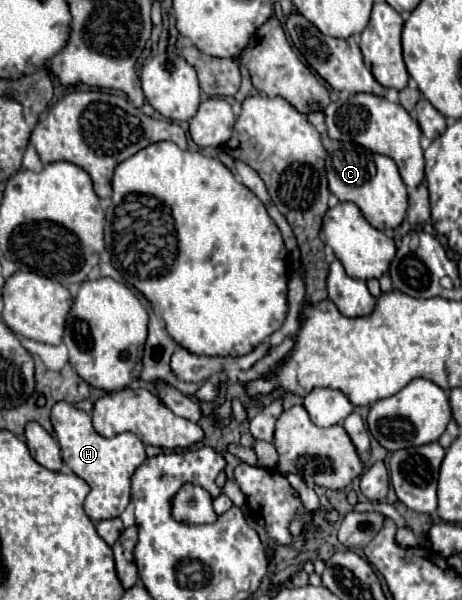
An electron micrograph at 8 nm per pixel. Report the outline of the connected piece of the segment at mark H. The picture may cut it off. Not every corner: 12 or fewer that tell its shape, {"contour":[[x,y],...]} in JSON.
{"contour":[[67,401],[51,423],[63,463],[91,487],[89,519],[119,517],[147,457],[133,433],[101,437]]}

